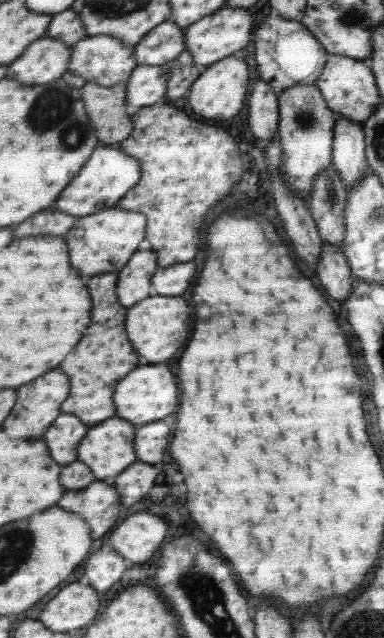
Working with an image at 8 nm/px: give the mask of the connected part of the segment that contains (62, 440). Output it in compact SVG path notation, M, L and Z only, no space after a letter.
M61 413L45 431L45 444L49 448L49 456L65 466L77 460L77 449L88 426L73 414Z

